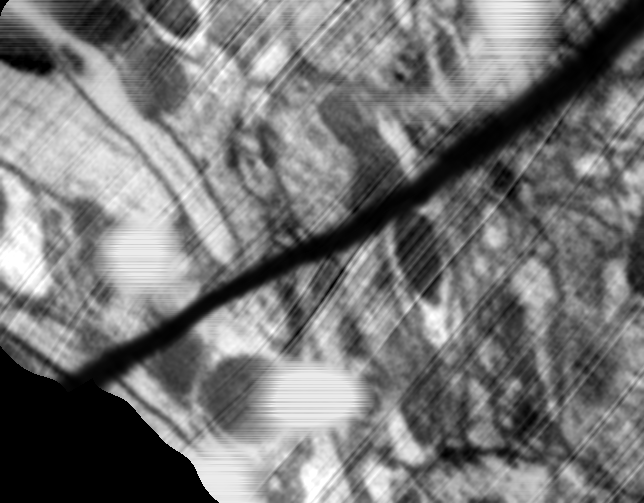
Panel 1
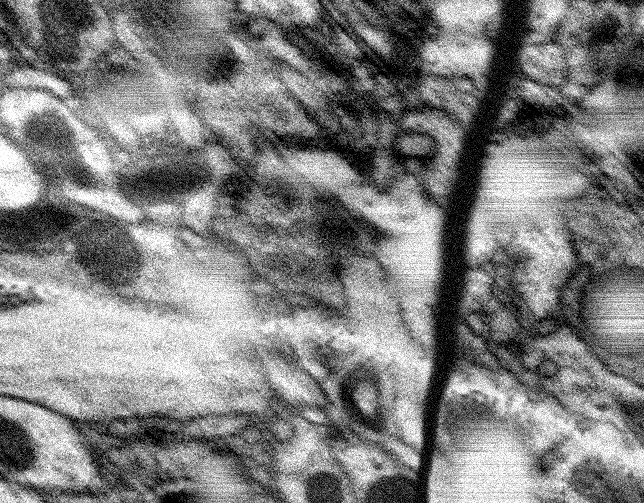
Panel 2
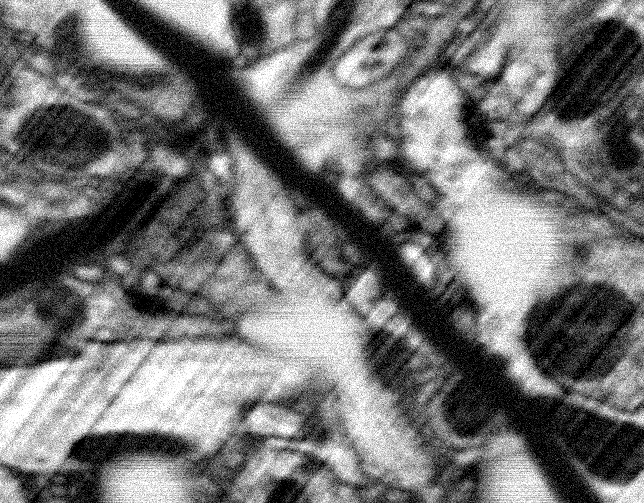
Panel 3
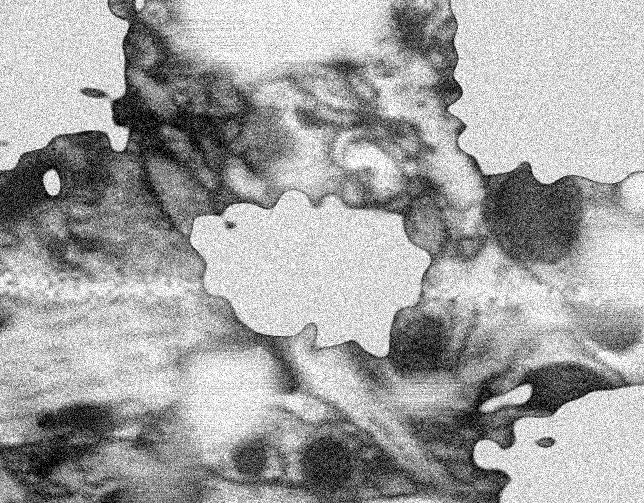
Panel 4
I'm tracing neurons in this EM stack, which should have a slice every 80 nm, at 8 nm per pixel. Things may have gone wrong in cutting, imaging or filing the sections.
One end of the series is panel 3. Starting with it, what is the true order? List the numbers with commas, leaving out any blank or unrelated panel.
3, 4, 2, 1

